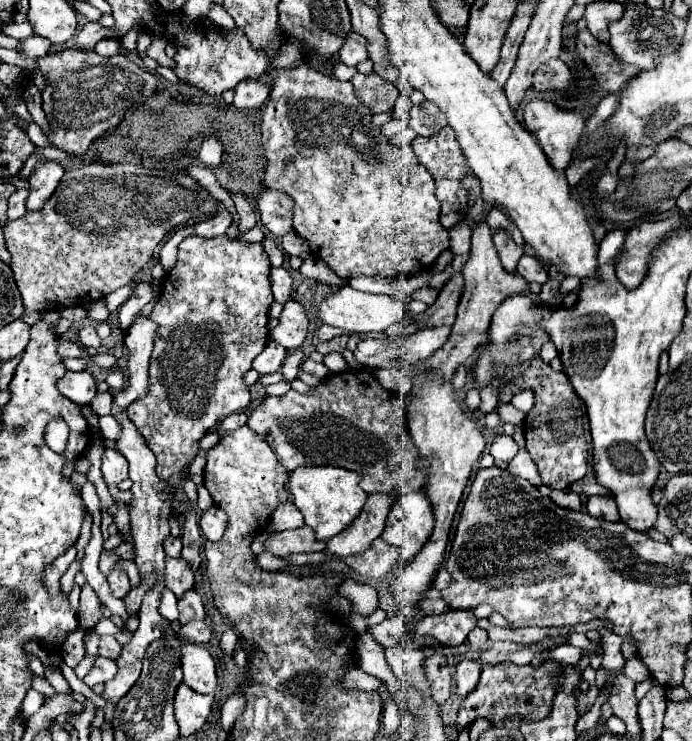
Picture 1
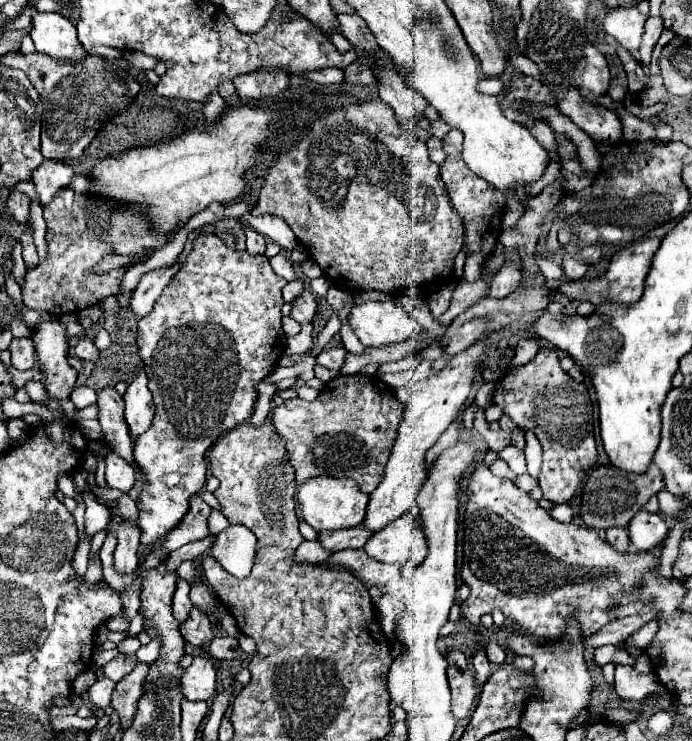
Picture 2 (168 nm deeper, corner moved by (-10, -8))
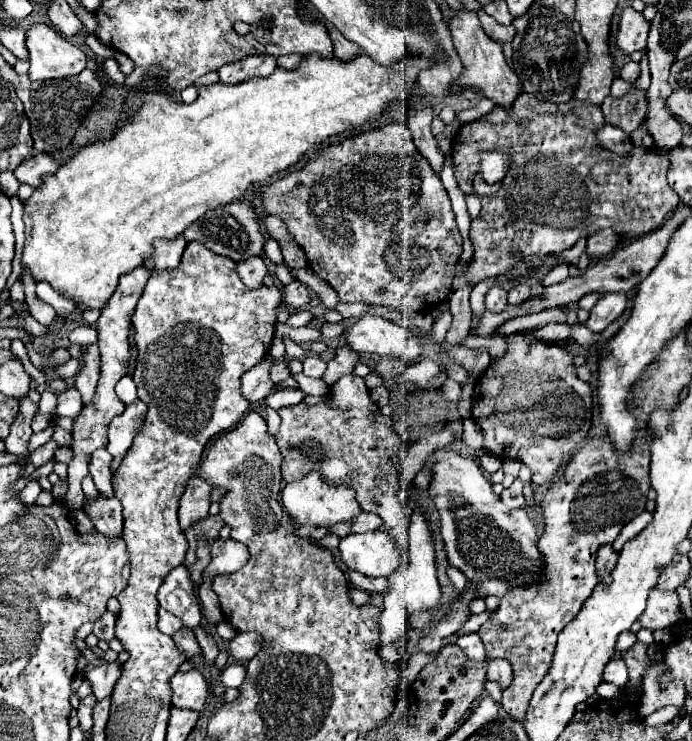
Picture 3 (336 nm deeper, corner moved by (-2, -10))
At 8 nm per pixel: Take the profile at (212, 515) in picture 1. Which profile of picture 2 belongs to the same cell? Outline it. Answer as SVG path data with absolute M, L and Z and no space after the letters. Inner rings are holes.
M230 525L216 535L210 555L234 577L246 577L254 565L256 537L242 525Z

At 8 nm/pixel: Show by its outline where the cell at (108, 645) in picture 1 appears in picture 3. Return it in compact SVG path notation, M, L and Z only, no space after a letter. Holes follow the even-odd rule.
M96 659L96 661L86 663L82 677L92 685L92 691L98 697L98 701L102 701L104 697L112 695L114 683L118 681L120 673L122 673L122 663L118 661L106 663L102 659Z

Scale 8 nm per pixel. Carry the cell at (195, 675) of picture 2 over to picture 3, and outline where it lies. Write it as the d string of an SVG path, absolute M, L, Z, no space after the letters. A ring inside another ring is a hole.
M190 669L186 673L176 673L172 677L172 705L182 709L200 711L208 697L208 685L200 671Z

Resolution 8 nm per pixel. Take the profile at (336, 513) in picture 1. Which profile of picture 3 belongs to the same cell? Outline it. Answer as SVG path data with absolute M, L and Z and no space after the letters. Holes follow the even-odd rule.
M318 471L306 475L300 481L288 483L282 491L282 503L288 515L298 525L314 525L314 527L330 527L334 523L352 521L354 515L358 515L362 509L354 497L354 491L346 485L330 485L322 477L318 477Z

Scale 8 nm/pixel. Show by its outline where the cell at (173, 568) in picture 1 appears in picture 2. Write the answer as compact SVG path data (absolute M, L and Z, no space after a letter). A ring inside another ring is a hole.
M178 581L178 589L174 593L174 599L172 599L172 613L174 613L174 619L178 623L186 621L190 609L192 609L192 603L190 603L190 597L188 597L188 591L190 591L190 585L186 581Z

